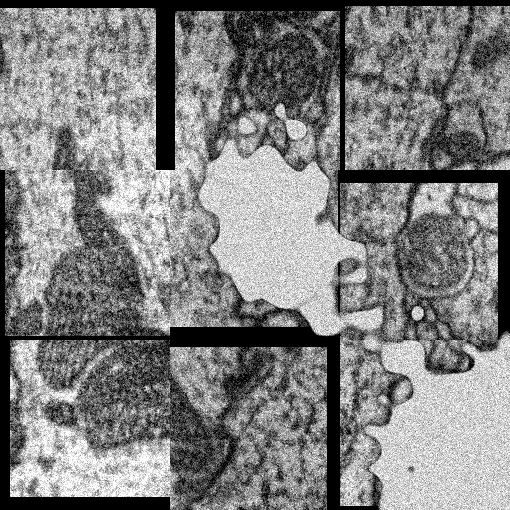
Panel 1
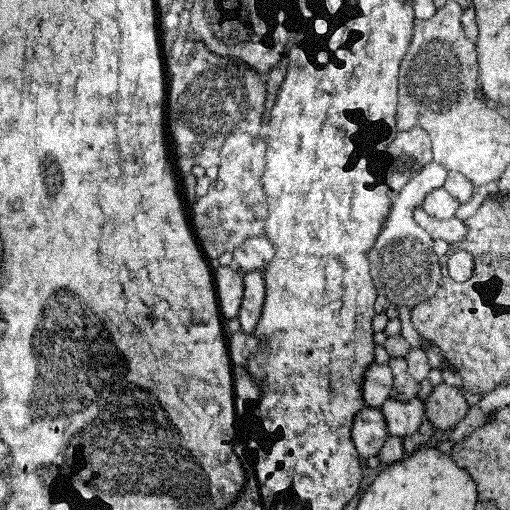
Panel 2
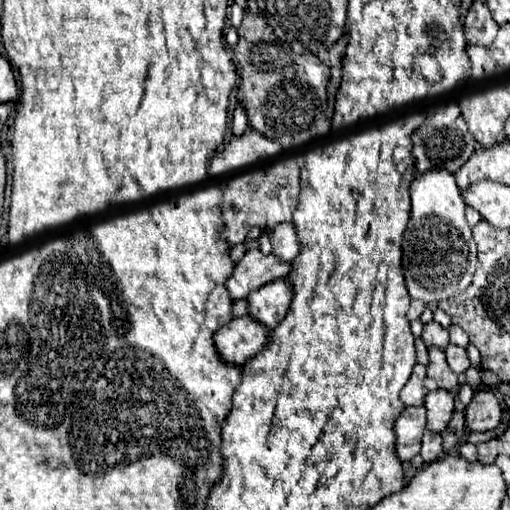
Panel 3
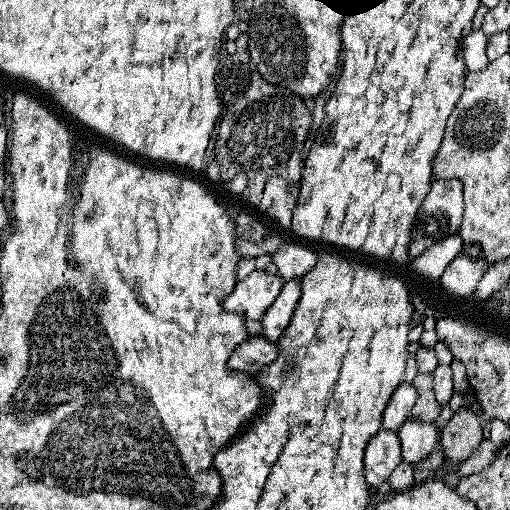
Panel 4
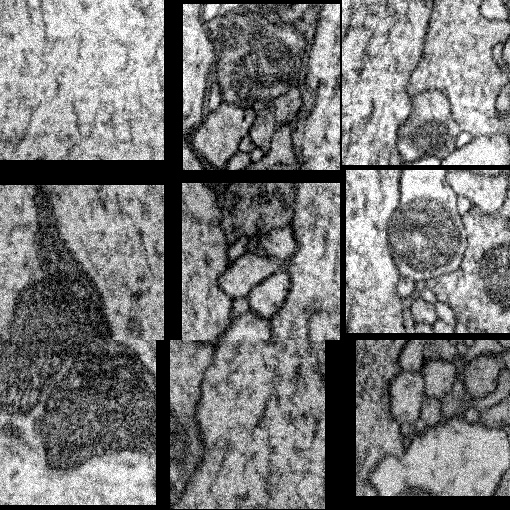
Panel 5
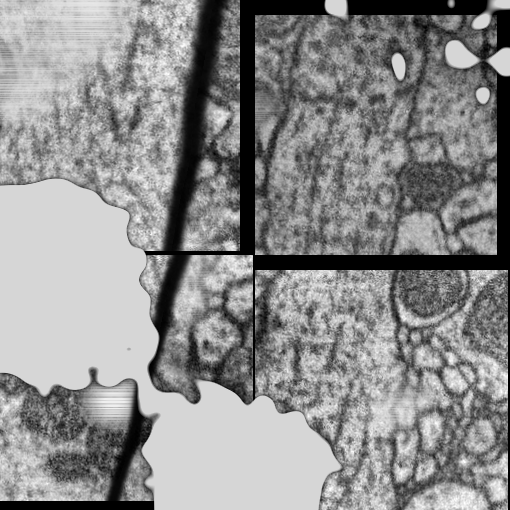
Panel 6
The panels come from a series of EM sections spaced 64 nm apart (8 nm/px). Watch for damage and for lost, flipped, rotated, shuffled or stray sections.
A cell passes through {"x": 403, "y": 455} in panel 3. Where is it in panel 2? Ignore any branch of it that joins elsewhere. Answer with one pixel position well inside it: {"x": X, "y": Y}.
{"x": 369, "y": 431}

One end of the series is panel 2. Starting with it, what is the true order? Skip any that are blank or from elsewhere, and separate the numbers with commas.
2, 4, 1, 5, 3, 6

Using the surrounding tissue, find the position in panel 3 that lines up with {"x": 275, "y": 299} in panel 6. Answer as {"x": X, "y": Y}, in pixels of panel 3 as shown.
{"x": 291, "y": 282}

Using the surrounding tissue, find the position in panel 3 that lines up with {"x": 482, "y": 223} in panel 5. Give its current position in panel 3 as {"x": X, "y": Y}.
{"x": 493, "y": 241}

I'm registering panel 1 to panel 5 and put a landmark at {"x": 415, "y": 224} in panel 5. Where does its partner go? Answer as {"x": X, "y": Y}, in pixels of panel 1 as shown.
{"x": 422, "y": 244}

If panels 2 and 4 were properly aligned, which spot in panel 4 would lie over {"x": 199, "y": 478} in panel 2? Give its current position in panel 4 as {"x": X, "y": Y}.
{"x": 181, "y": 486}

